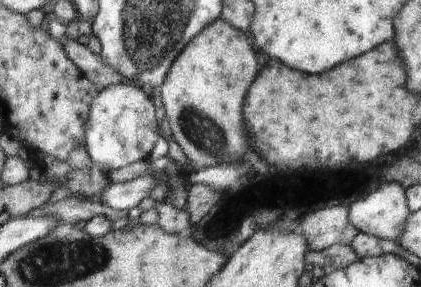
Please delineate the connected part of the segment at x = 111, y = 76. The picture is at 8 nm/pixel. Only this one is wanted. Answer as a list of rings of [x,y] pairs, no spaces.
[[[65,35],[59,40],[65,44],[67,57],[86,74],[91,82],[95,83],[98,93],[105,90],[107,86],[122,82],[123,76],[115,68],[107,66],[99,55],[92,54],[89,48],[81,46],[77,40],[69,40]]]

